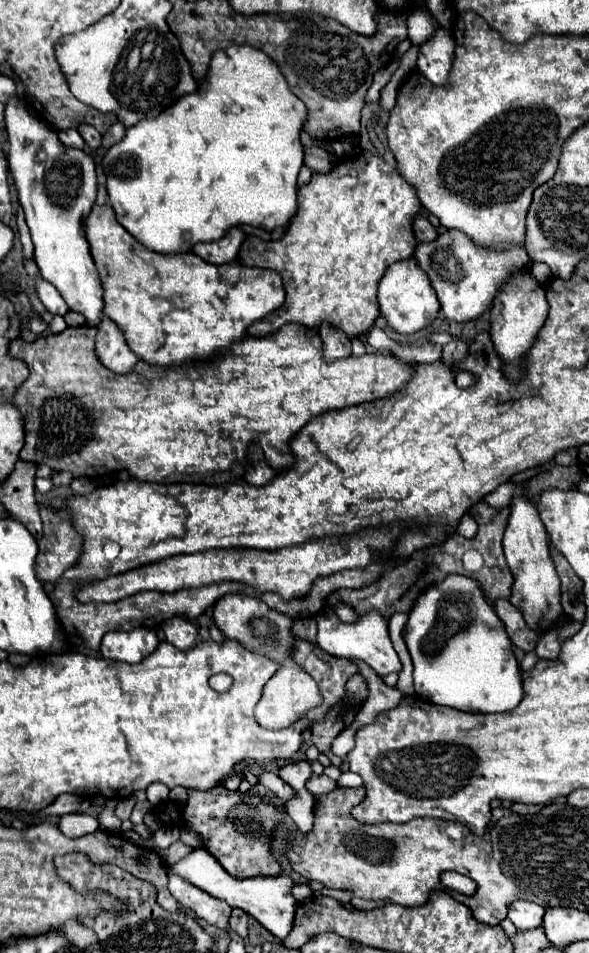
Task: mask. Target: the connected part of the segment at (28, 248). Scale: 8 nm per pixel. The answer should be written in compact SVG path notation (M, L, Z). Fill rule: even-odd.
M20 205L16 211L16 224L17 224L19 239L22 244L22 248L23 248L23 258L32 259L33 252L34 252L34 246L31 240L29 228L25 222L23 210Z

